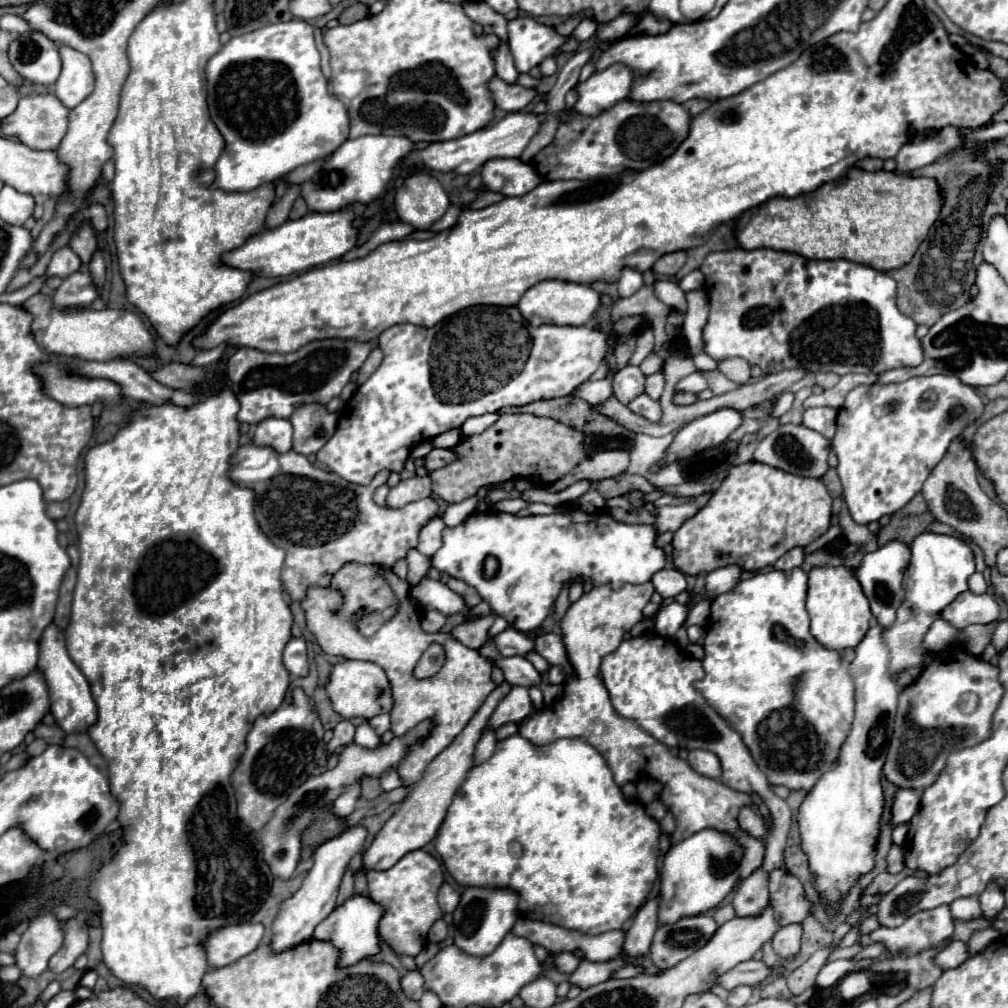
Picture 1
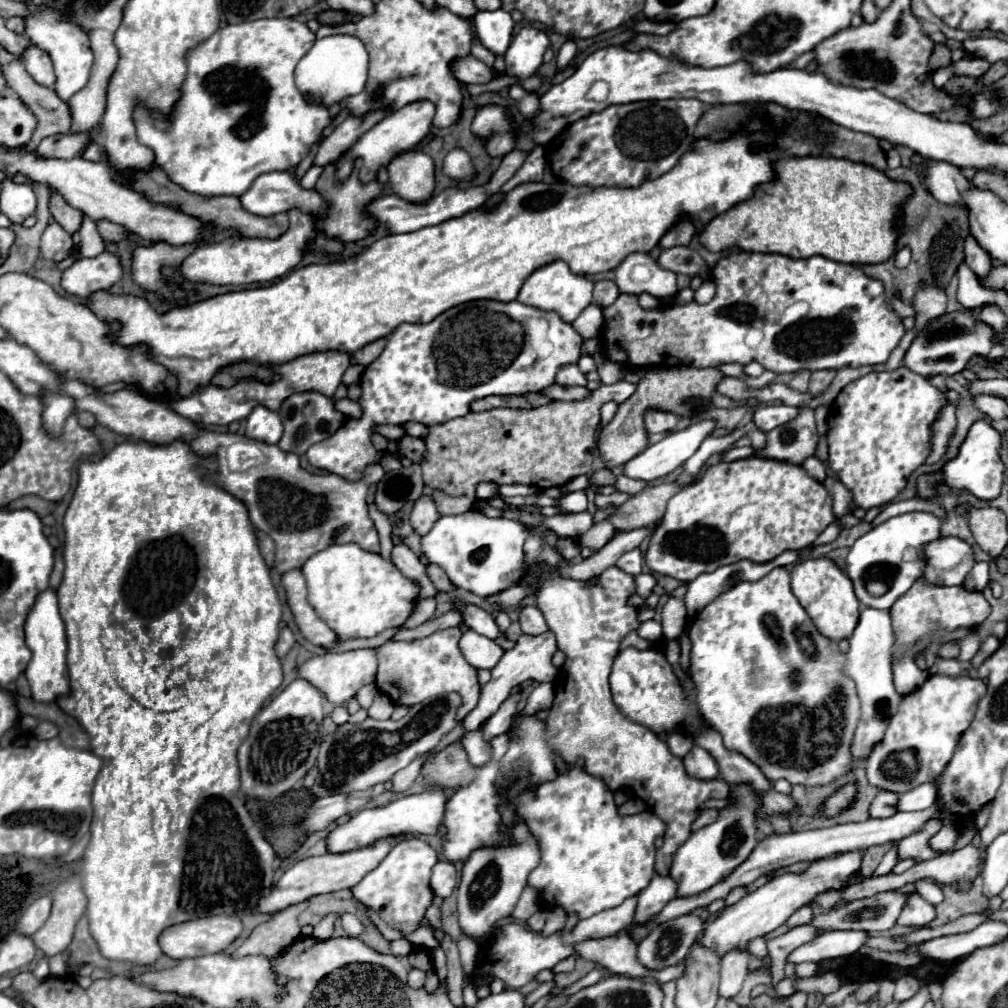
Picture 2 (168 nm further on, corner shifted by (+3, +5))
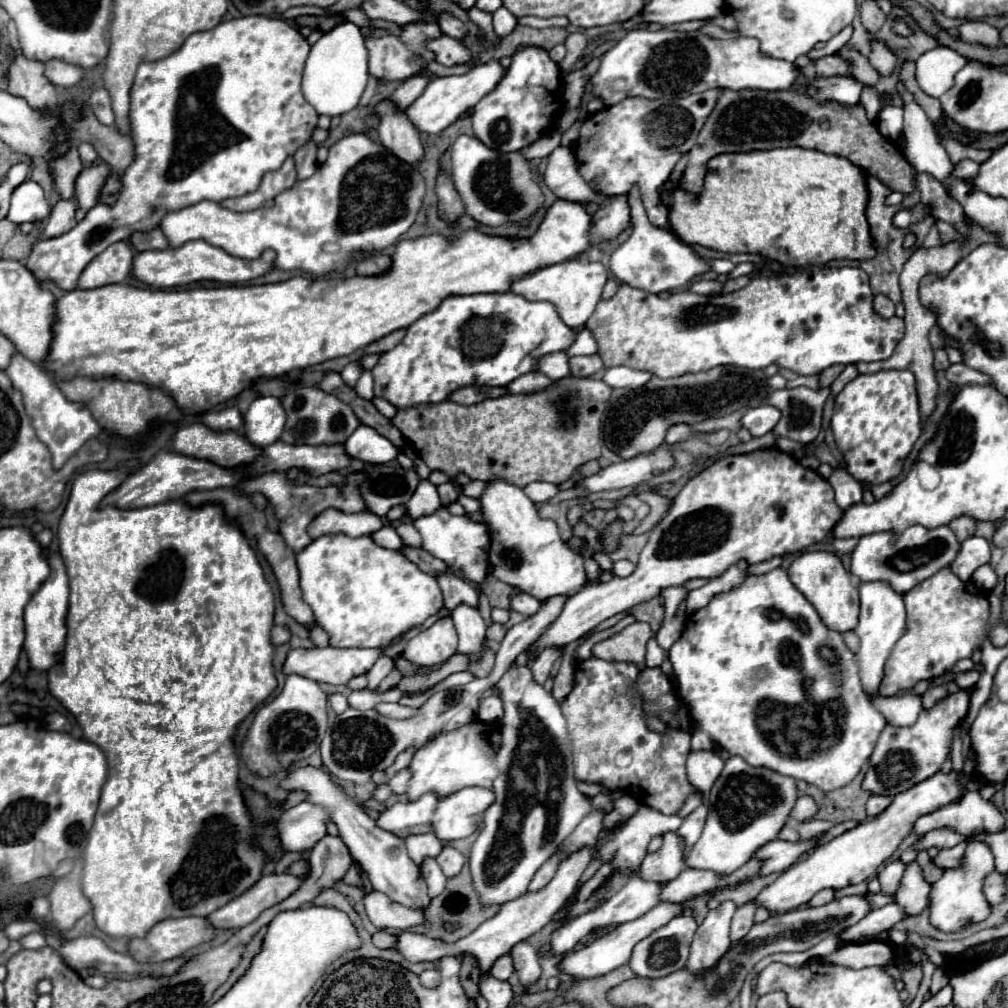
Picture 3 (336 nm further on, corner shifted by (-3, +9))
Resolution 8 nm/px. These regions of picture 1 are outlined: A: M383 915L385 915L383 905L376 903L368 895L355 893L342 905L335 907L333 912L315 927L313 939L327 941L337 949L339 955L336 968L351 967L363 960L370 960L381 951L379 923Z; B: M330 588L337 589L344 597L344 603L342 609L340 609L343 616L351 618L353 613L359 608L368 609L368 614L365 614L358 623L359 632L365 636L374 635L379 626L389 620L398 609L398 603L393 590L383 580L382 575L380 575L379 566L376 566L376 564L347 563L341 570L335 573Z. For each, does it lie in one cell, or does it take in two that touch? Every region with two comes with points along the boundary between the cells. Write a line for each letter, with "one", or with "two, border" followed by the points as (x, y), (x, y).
A: one
B: one

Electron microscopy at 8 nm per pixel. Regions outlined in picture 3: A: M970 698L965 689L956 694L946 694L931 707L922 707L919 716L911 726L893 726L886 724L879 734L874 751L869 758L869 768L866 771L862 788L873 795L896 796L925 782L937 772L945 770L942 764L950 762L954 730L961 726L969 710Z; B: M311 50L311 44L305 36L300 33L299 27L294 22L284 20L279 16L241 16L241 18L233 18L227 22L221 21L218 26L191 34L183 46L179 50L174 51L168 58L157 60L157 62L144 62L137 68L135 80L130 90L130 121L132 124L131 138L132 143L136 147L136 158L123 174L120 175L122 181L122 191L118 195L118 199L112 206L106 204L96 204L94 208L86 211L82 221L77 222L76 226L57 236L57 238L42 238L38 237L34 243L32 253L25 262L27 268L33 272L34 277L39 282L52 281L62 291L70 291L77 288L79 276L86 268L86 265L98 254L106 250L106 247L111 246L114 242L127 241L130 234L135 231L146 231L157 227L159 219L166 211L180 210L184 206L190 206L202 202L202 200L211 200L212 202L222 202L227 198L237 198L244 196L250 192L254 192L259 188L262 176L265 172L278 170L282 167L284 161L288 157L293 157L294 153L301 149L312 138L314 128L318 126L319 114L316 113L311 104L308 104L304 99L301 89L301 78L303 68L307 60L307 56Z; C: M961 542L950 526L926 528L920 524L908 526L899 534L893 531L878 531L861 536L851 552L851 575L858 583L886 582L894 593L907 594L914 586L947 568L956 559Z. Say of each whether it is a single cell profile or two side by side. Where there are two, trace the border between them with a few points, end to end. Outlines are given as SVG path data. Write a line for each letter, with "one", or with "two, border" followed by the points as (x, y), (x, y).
A: one
B: one
C: one

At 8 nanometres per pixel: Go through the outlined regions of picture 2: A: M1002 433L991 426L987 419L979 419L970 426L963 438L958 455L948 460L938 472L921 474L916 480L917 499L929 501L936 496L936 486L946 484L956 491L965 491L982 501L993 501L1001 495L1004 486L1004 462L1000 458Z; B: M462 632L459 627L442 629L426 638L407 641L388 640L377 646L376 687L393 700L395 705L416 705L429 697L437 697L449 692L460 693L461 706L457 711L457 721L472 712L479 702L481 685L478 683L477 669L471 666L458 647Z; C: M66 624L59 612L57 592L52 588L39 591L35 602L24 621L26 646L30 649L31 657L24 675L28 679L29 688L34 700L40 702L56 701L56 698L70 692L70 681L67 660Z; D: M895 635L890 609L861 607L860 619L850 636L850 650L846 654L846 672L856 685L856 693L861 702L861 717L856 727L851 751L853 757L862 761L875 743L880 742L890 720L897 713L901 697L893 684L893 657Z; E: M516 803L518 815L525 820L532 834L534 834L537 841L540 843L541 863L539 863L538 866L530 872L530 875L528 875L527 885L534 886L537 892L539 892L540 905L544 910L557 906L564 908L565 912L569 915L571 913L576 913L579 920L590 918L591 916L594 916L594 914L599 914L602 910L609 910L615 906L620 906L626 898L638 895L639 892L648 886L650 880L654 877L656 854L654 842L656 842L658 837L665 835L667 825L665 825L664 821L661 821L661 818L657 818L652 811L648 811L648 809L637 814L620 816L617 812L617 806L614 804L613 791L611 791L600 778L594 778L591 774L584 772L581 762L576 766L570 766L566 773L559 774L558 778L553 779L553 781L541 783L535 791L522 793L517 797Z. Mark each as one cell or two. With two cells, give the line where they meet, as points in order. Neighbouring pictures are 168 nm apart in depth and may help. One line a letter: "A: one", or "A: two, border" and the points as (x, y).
A: one
B: one
C: one
D: one
E: one

